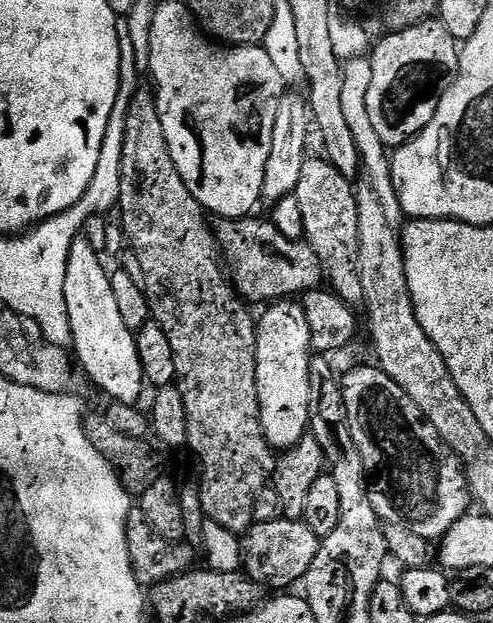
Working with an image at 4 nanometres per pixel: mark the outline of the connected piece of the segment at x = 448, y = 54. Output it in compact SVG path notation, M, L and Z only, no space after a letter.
M431 21L429 23L421 23L420 25L412 25L403 31L390 31L387 34L387 39L382 39L373 48L372 54L369 56L372 65L372 85L369 86L367 97L367 109L369 120L372 121L372 126L376 129L377 136L383 142L383 145L389 149L397 149L402 144L407 143L410 139L416 138L422 134L424 128L430 126L432 117L438 116L438 106L444 102L448 89L454 86L454 82L460 78L460 43L459 40L452 37L452 33L448 33L448 29L441 23L441 21Z

